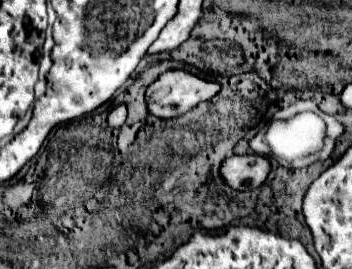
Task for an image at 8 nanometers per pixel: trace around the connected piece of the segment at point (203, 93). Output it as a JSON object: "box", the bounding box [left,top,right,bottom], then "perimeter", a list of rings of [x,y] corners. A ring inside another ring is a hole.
{"box":[145,70,219,118],"perimeter":[[[169,70],[161,74],[145,92],[147,110],[161,118],[177,118],[201,102],[211,100],[219,92],[219,84],[201,80],[185,70]]]}

